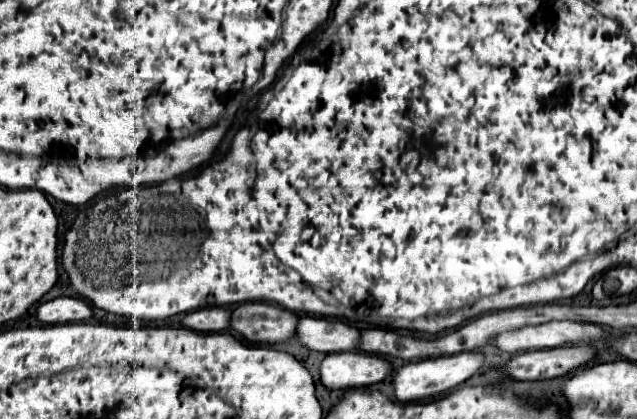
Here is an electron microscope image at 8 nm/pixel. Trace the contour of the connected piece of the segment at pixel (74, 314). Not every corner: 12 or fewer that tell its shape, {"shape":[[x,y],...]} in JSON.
{"shape":[[79,297],[41,303],[37,319],[49,325],[87,321],[91,305]]}

